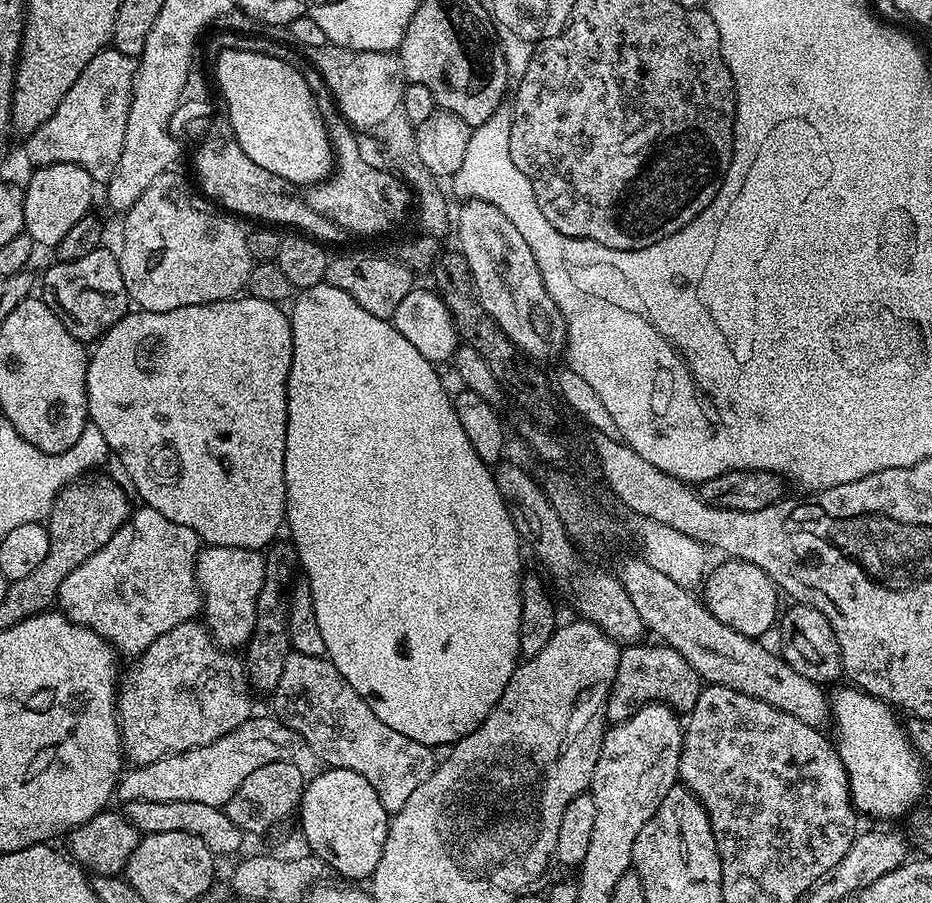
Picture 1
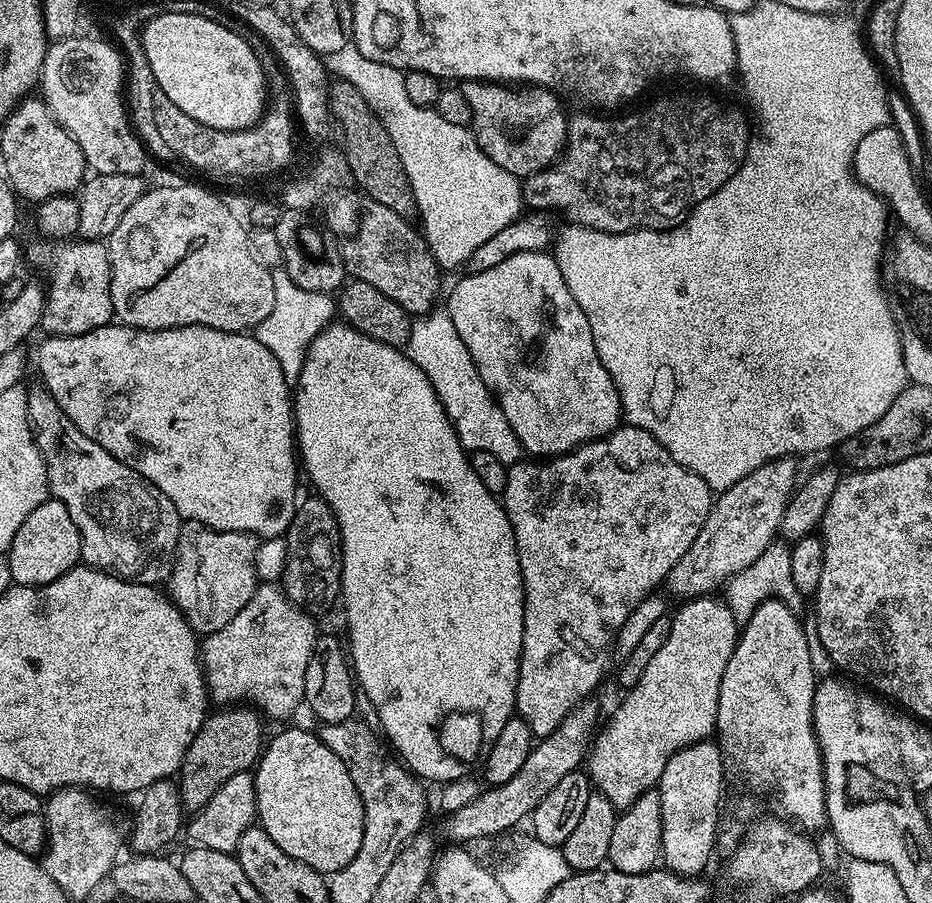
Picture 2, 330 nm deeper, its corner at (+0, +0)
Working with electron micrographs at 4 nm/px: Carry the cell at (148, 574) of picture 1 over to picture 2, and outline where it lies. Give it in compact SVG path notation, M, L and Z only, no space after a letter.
M193 520L181 523L180 541L172 561L172 575L166 581L166 592L197 634L222 630L254 598L258 587L257 547L257 537L248 532L219 532Z

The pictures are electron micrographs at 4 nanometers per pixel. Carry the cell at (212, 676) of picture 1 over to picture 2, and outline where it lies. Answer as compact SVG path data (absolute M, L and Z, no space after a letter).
M264 582L257 587L254 598L250 598L250 602L246 602L246 606L242 606L242 610L238 610L238 614L234 614L234 618L230 618L230 622L226 622L226 626L222 626L222 630L217 632L209 632L200 640L200 662L204 666L204 679L208 682L208 694L213 701L217 700L220 706L240 706L247 702L249 705L255 706L269 721L284 720L296 707L304 704L304 687L306 686L306 666L312 657L312 651L316 645L316 637L318 629L311 615L304 609L298 607L292 599L285 594L283 587L276 582Z

